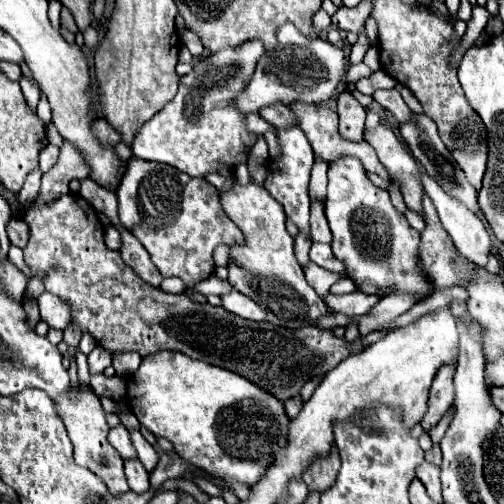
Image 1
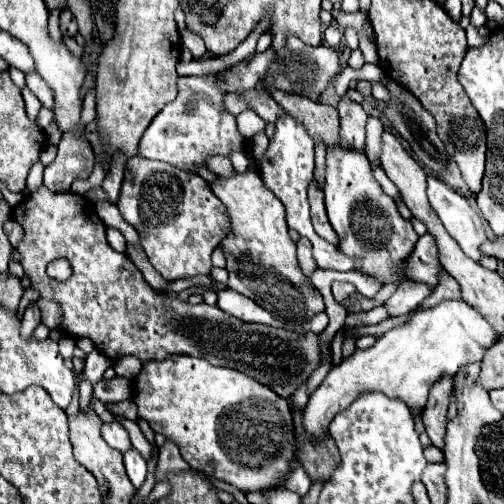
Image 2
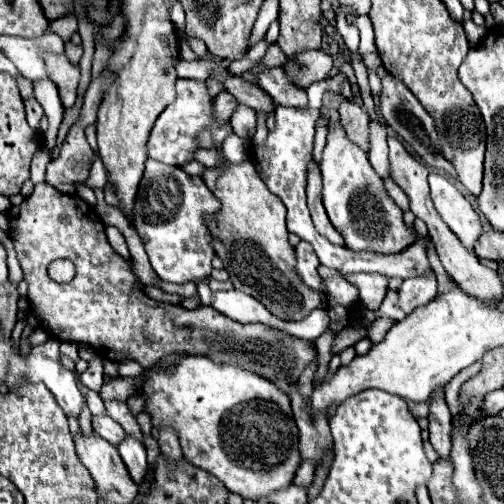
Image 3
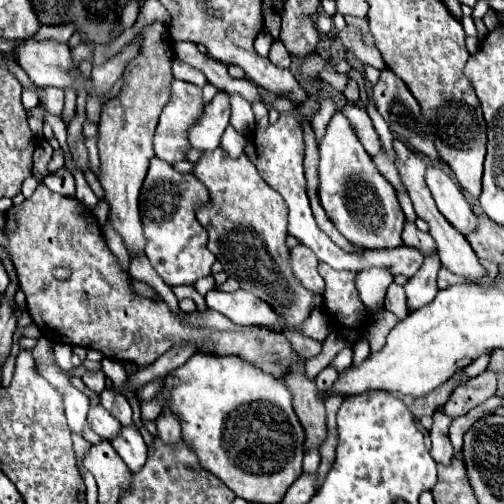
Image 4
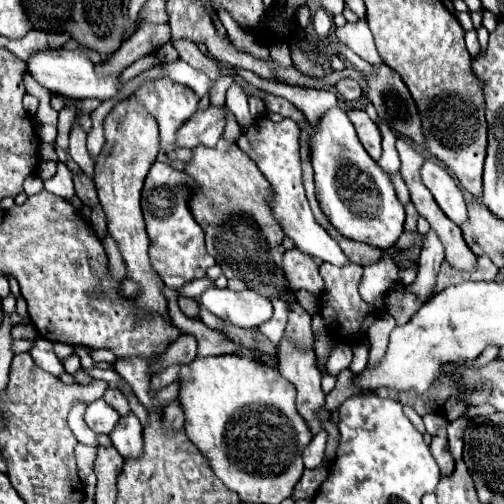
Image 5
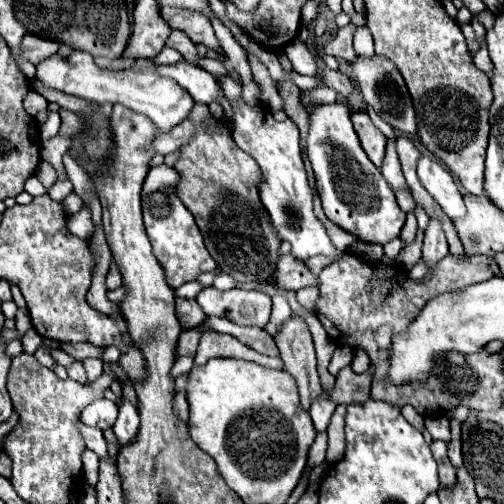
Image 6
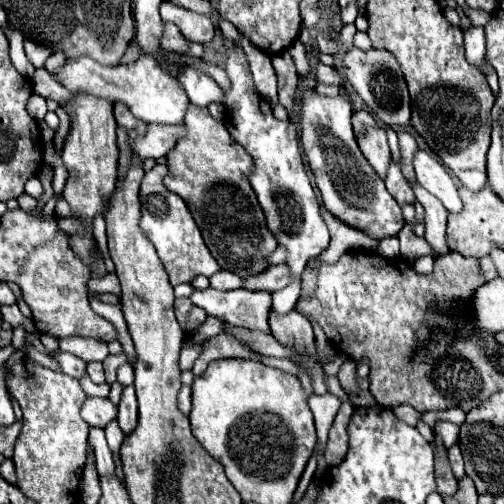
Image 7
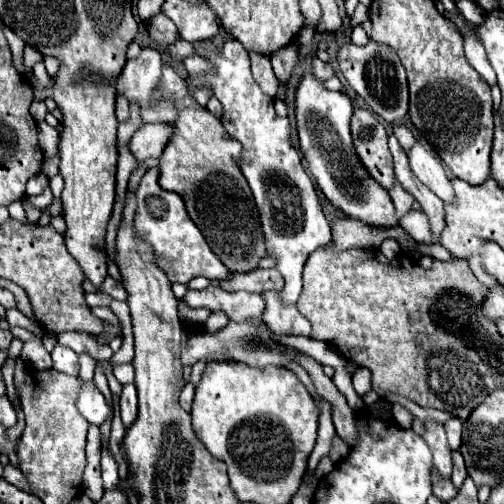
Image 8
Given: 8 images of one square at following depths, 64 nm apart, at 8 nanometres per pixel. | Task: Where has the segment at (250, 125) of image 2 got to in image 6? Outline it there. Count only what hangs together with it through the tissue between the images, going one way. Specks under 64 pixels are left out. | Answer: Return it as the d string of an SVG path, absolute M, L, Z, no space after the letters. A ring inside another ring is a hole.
M220 74L220 76L216 76L216 80L218 80L218 84L222 86L222 90L224 90L224 94L226 94L226 98L228 98L230 102L234 102L234 100L240 98L242 88L240 88L240 84L236 84L236 82L232 80L232 76Z

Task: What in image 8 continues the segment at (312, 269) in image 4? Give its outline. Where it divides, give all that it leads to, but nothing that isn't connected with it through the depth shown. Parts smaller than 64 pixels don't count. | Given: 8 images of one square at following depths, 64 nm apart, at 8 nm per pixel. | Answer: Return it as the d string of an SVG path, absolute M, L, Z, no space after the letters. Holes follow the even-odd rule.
M256 268L252 272L236 272L232 276L232 280L224 280L220 284L222 290L228 290L228 292L238 292L238 290L244 290L244 292L264 292L264 290L272 290L272 288L282 288L284 286L284 280L282 276L278 274L278 270L270 268L270 270L262 270L262 268Z

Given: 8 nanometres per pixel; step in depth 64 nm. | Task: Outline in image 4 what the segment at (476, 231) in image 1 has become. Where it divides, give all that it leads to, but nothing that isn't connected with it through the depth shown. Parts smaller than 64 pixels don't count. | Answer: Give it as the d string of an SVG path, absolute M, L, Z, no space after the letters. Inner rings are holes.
M438 166L426 168L426 184L444 218L462 234L476 228L476 216L458 184Z

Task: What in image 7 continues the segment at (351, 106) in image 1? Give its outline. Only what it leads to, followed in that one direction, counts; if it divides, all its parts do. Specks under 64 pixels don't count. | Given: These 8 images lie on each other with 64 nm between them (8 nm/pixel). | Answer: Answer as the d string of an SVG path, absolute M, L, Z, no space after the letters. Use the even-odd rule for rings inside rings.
M366 110L354 112L352 126L354 126L356 142L362 150L362 154L366 156L368 164L374 168L374 172L382 180L386 180L386 172L390 168L392 156L390 156L390 150L388 150L384 128L380 128L376 118Z

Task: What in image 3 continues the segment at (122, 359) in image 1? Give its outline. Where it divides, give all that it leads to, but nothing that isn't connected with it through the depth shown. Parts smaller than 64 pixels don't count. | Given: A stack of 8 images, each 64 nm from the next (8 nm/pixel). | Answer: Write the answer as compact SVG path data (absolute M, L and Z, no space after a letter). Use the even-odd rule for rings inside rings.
M120 362L120 366L118 366L118 372L120 372L120 376L136 376L136 374L142 374L142 370L144 368L140 368L140 364L136 364L136 362Z

